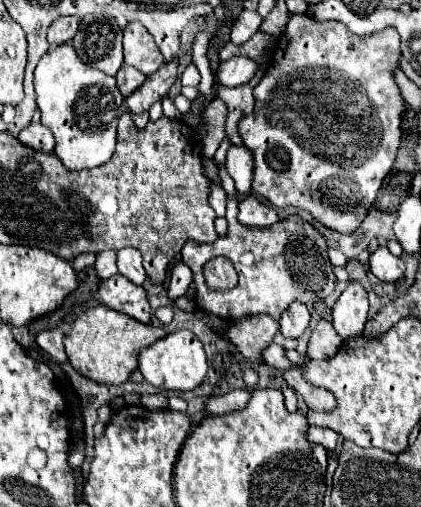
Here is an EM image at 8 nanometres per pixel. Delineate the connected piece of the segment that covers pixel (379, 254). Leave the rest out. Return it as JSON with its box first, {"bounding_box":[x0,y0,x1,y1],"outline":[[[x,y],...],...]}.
{"bounding_box":[369,246,405,282],"outline":[[[381,246],[381,248],[377,248],[377,250],[371,254],[369,270],[371,270],[371,274],[375,274],[381,282],[397,282],[399,278],[403,278],[405,264],[403,264],[401,258],[393,256],[387,246]]]}

